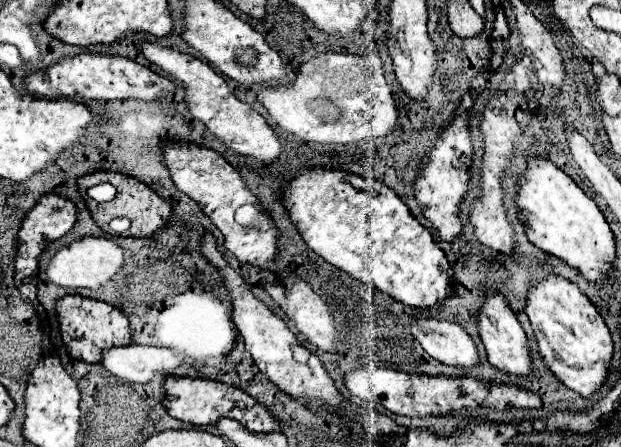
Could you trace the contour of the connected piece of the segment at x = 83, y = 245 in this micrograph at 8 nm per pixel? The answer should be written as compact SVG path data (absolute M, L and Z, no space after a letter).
M82 237L82 239L72 241L68 247L60 247L56 251L56 255L46 265L46 275L52 283L56 283L60 287L96 289L102 283L110 281L112 275L118 273L122 265L124 265L124 253L114 241L100 239L100 237Z

